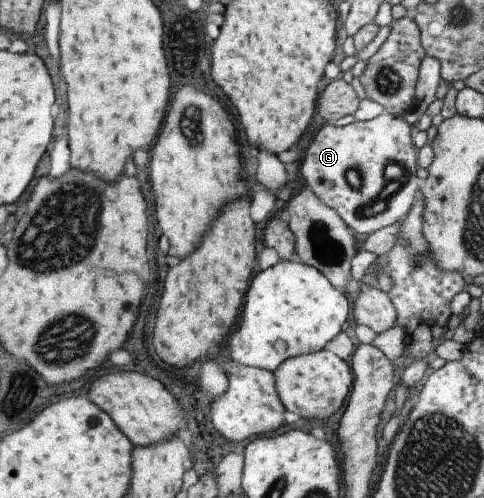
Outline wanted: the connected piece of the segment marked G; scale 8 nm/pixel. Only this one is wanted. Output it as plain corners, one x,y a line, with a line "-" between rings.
387,113
379,114
370,120
355,120
346,126
326,125
318,131
312,144
308,147
301,172
306,183
310,185
310,189
318,194
328,206
335,208
339,212
339,215
347,222
347,225
350,225
359,237
369,236
370,233
395,223
397,219
401,219
408,212
411,203
413,203
413,197
417,193
417,179
415,179
415,167
417,165
415,165
415,149
411,145
411,135
412,129
403,116
394,116

